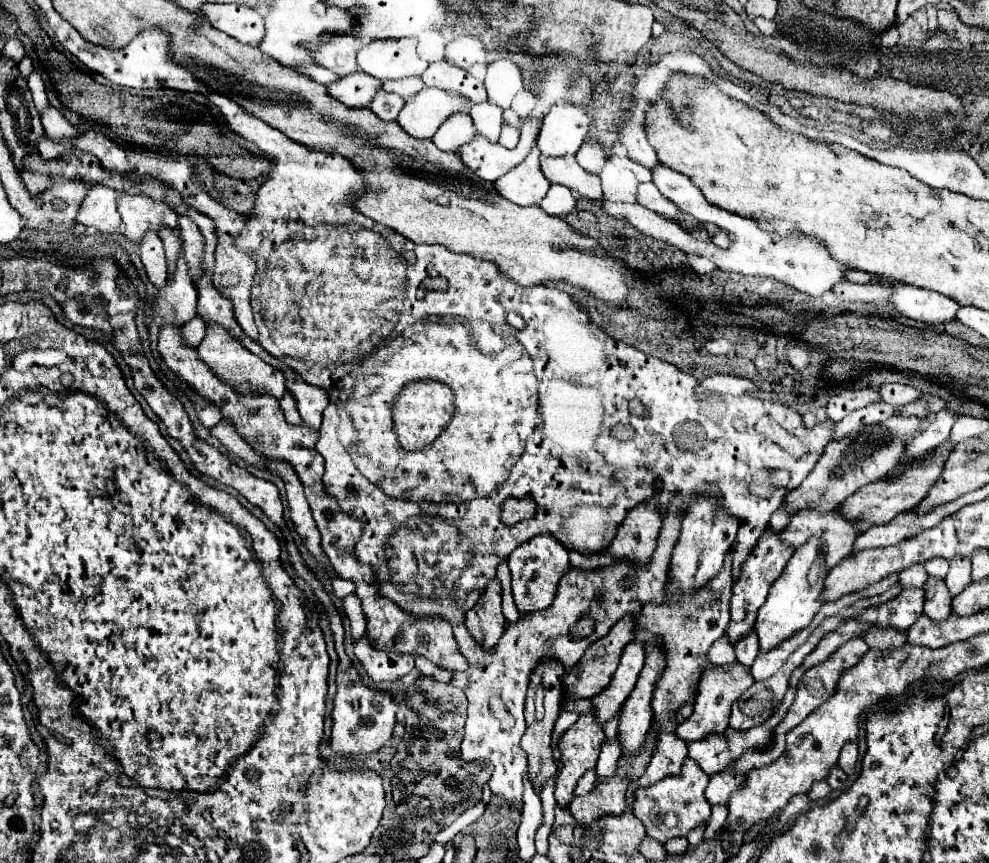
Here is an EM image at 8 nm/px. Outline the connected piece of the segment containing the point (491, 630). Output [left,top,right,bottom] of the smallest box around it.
[465,579,505,649]

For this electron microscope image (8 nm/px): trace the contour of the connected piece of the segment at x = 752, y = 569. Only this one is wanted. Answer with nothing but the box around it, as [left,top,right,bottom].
[727,527,795,643]

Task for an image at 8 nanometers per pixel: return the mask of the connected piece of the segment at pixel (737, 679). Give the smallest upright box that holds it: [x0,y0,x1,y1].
[677,663,755,741]

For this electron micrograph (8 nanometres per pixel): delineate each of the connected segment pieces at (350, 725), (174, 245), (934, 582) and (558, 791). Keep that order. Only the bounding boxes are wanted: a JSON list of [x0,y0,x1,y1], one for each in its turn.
[[329,613,399,757],[159,227,183,275],[923,577,951,621],[555,709,605,807]]

